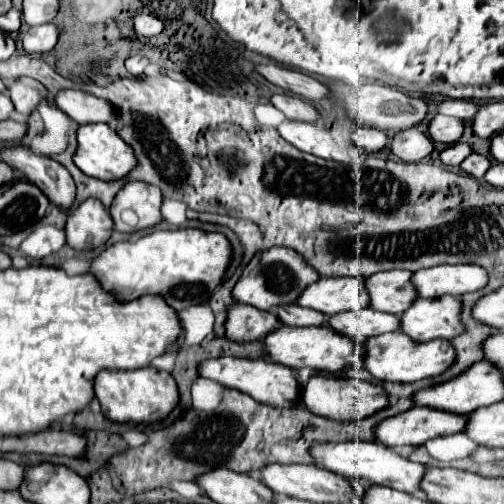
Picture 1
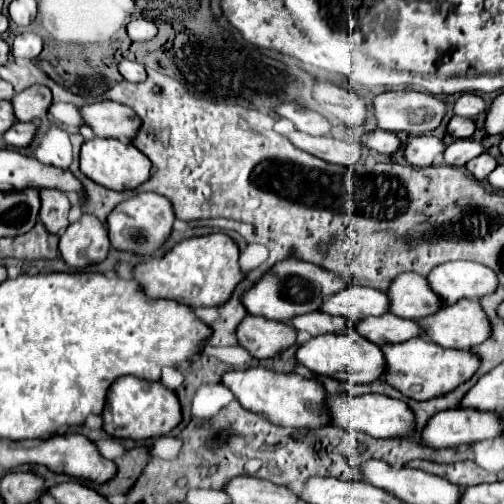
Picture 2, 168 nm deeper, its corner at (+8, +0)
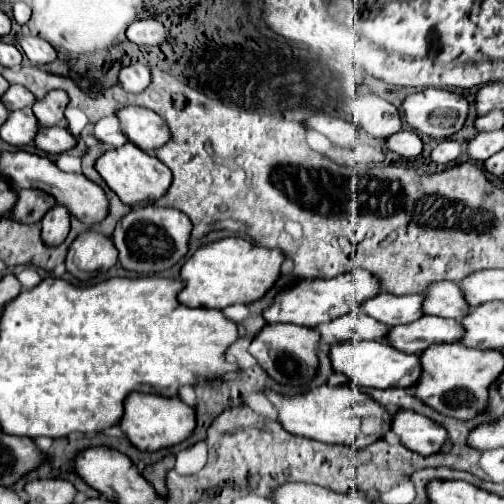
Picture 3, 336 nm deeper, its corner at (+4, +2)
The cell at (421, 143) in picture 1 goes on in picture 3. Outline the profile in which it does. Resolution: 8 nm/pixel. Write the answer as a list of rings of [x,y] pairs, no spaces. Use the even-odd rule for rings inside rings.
[[[442,140],[430,152],[430,160],[436,164],[448,164],[458,160],[460,154],[462,154],[462,144],[458,144],[456,140]]]

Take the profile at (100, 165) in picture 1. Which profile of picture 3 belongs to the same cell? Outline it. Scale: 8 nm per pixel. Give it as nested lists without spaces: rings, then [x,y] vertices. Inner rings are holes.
[[[126,142],[120,148],[106,150],[96,160],[96,170],[104,178],[104,182],[110,186],[110,190],[114,190],[118,198],[128,206],[152,204],[168,190],[168,184],[172,182],[172,172],[154,154],[148,154],[130,142]]]

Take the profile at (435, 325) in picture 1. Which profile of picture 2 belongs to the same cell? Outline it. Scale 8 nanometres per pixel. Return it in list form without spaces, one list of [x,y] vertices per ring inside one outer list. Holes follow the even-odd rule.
[[[466,298],[458,300],[454,306],[440,308],[434,316],[418,320],[418,324],[424,328],[424,332],[428,334],[430,340],[434,340],[436,344],[440,344],[444,348],[472,348],[472,346],[486,342],[492,334],[490,320],[488,320],[484,308],[480,306],[480,302],[478,300],[466,300]]]

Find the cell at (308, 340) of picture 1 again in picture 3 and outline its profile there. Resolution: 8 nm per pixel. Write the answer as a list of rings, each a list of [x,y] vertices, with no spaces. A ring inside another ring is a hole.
[[[344,340],[330,348],[330,362],[332,368],[340,374],[344,374],[351,383],[356,386],[368,386],[368,388],[390,388],[390,386],[402,386],[408,388],[416,384],[420,376],[420,360],[416,354],[398,352],[390,344],[382,342],[352,342]]]

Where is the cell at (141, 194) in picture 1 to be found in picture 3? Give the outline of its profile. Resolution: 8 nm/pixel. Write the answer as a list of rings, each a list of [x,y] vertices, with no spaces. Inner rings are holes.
[[[134,206],[116,226],[112,234],[112,242],[118,248],[118,260],[126,270],[154,274],[168,270],[182,256],[188,252],[188,238],[190,238],[192,224],[184,212],[176,208],[162,208],[162,206]]]

